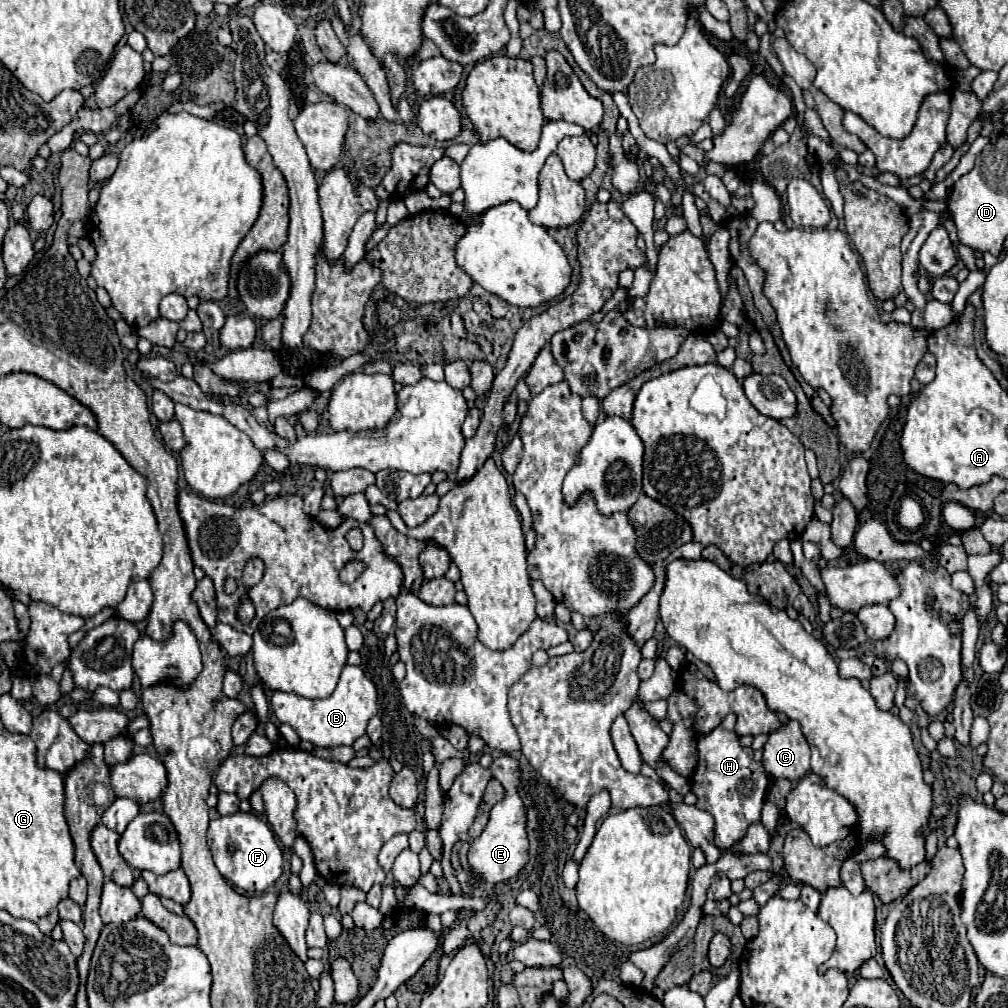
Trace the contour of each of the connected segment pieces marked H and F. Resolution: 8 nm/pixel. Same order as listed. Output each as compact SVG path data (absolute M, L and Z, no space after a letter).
M729 714L711 732L697 740L699 764L691 776L691 790L697 794L697 806L715 818L715 844L719 850L731 848L739 842L747 828L761 818L761 808L765 804L765 794L771 784L761 762L753 760L753 750L739 744L735 732L737 716Z
M235 812L211 820L207 842L211 846L215 866L225 876L225 880L229 880L239 890L245 890L247 894L265 892L283 872L283 850L279 840L269 824L255 812Z

